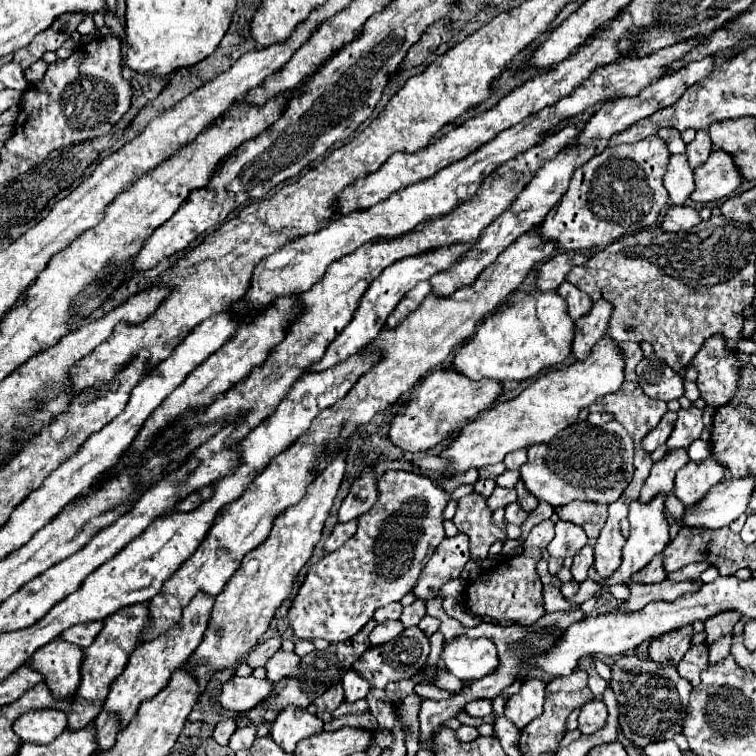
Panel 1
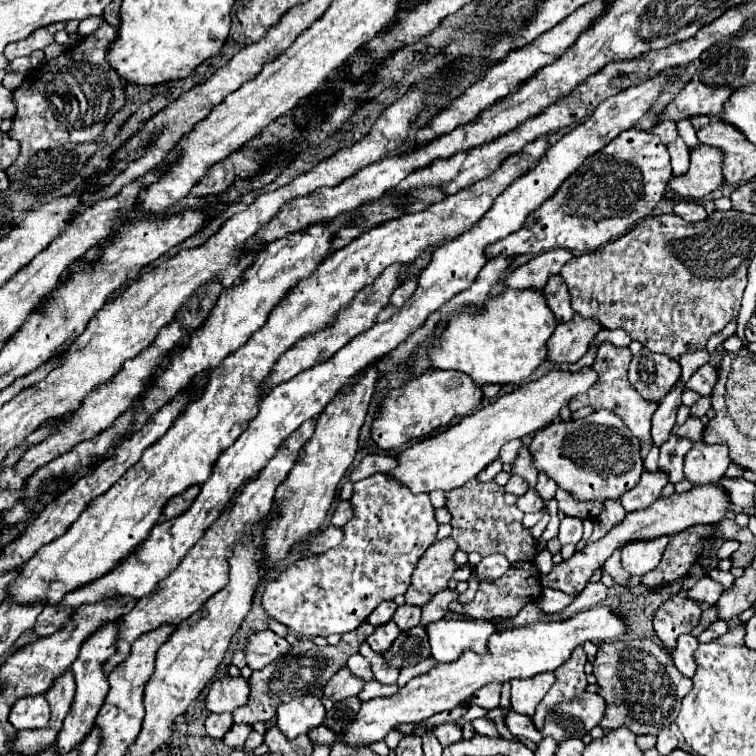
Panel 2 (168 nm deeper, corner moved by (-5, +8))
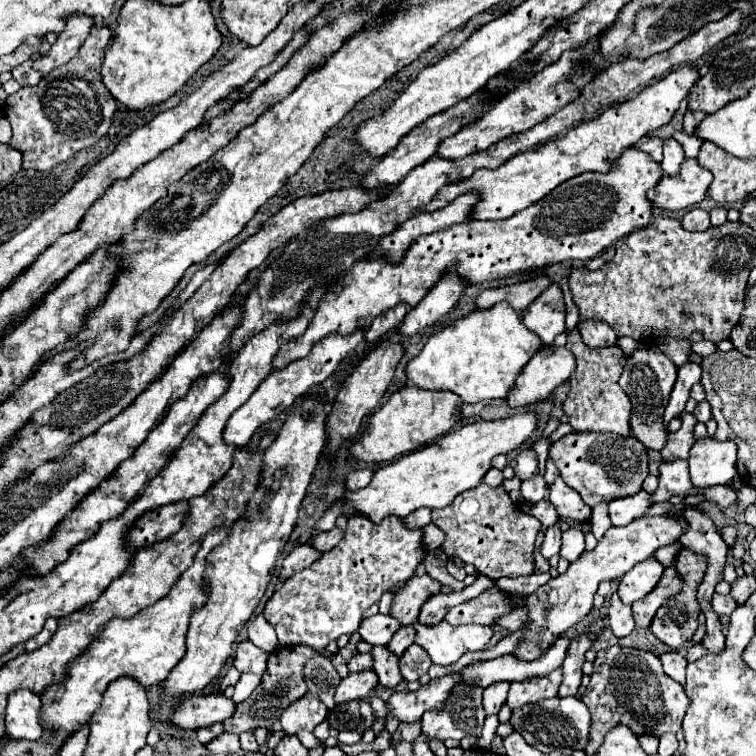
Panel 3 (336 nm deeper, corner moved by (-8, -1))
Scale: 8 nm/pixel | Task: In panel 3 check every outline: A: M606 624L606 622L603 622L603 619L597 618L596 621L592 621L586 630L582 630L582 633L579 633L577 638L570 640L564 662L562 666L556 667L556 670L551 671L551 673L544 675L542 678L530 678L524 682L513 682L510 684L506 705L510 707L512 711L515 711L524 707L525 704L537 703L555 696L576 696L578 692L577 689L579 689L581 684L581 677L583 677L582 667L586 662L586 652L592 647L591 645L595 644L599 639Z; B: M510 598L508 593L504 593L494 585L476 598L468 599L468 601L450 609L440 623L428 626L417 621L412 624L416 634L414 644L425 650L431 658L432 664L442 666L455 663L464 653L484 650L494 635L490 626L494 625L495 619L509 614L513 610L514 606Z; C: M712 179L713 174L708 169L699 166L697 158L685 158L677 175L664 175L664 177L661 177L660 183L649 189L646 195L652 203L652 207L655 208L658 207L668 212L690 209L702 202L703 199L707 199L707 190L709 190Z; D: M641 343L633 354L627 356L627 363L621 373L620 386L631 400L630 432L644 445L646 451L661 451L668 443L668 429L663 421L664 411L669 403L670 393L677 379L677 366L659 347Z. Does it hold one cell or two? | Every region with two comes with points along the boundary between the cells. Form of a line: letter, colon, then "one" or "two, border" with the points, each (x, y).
A: two, border (562, 666), (561, 681), (558, 695)
B: two, border (443, 618), (454, 625), (477, 623), (489, 626)
C: one
D: one

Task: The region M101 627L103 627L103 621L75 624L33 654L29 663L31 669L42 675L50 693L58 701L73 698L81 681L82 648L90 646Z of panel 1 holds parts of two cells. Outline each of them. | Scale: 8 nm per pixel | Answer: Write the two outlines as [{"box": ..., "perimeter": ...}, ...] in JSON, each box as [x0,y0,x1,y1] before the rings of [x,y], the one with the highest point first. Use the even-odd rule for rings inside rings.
[{"box":[58,621,103,648],"perimeter":[[[103,621],[75,624],[64,630],[58,638],[79,648],[86,648],[93,642],[101,627],[103,627]]]},{"box":[30,638,82,701],"perimeter":[[[56,638],[35,651],[30,667],[44,678],[58,701],[73,698],[81,681],[82,648]]]}]

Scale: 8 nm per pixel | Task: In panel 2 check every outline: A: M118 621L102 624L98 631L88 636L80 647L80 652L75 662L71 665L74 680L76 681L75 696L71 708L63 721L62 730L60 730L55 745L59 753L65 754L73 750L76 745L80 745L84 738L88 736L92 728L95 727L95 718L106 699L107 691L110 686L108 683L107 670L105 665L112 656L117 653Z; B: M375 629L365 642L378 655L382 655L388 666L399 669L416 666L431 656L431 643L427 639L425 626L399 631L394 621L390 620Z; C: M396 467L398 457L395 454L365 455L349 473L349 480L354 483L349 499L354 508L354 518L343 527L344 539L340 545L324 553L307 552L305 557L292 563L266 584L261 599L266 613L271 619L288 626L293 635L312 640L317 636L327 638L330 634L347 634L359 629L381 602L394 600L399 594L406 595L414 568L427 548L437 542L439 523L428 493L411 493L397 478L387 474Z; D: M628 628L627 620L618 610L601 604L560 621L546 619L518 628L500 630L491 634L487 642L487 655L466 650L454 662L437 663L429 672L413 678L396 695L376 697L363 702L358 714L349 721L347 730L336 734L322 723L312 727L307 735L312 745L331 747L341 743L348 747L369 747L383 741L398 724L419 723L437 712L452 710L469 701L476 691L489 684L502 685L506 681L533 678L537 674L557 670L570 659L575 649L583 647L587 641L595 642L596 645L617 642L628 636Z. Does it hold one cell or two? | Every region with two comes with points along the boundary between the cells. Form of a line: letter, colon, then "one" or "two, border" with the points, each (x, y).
A: one
B: two, border (400, 631), (389, 647), (380, 654)
C: two, border (386, 473), (371, 473), (354, 483)
D: one

